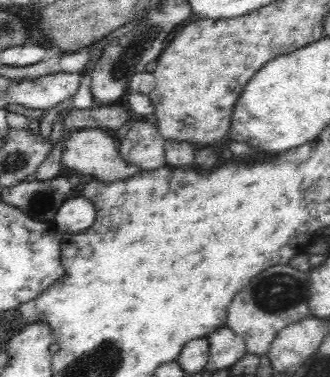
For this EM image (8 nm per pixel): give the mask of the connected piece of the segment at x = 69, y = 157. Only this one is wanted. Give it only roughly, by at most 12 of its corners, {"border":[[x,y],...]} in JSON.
{"border":[[103,129],[64,134],[60,161],[103,182],[140,171]]}

